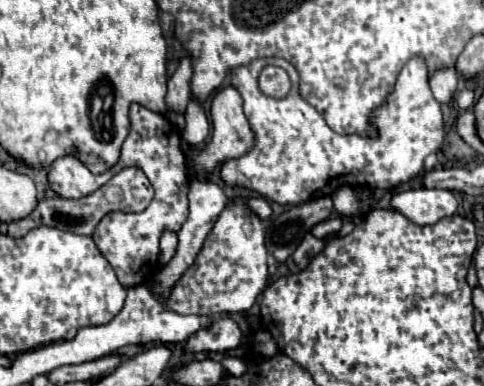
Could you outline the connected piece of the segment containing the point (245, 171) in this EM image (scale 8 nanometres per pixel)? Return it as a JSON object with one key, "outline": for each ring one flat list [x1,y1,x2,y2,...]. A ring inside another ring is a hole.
{"outline":[[413,57,403,71,397,77,395,83,395,91,389,95,387,103,383,103,375,113,373,113,373,123,379,129,377,137,359,137,359,135,339,135,335,131,329,129,329,125,323,121,321,113,311,107,307,101,301,99,299,95,299,75,297,69,285,61,285,59,257,59,251,65,243,65,231,71,231,85,241,93,243,97,243,107,245,107,245,115,255,131,255,147,253,151,249,151,247,155,239,157,239,159,229,159,221,165,221,177,227,185,231,187,245,187,251,191,257,191,259,195,267,197,269,201,275,203,303,203,309,199,317,199,317,197,325,197,331,195,335,189,343,187,343,185,365,185,371,189,389,189,395,187,399,183,405,183,413,177,417,177,423,171,423,161,427,155,437,153,445,131,443,131,443,117,441,117,441,107,435,101,429,83,427,83,427,65,421,57],[263,65,279,65,283,67,289,77,291,77,291,91,285,99,273,99,267,97,259,91,257,85,257,77,263,69]]}

